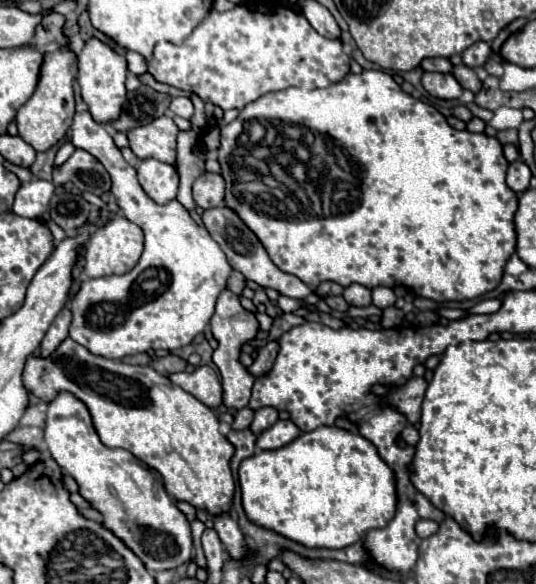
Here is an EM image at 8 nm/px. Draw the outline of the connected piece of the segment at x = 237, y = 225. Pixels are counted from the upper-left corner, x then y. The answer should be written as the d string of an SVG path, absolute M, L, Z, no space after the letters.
M225 205L213 207L213 209L209 209L209 211L203 211L201 219L203 219L203 225L205 225L205 229L209 231L209 235L219 243L219 247L221 247L223 253L227 255L229 265L231 265L233 269L241 271L241 273L247 277L247 281L255 281L255 283L259 283L259 285L265 287L265 289L269 289L269 287L271 287L271 289L277 289L281 295L287 295L287 297L293 297L293 299L305 299L305 297L311 293L311 289L309 289L301 279L297 279L297 277L291 275L291 273L281 271L281 269L269 259L265 247L263 247L261 241L257 239L257 235L243 223L243 219L241 219L233 209L225 207Z

